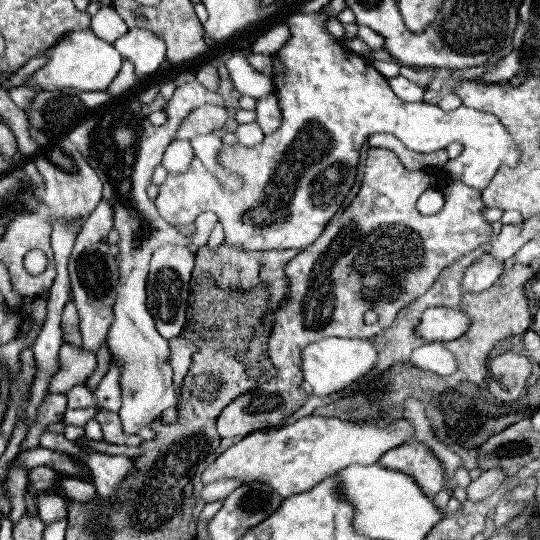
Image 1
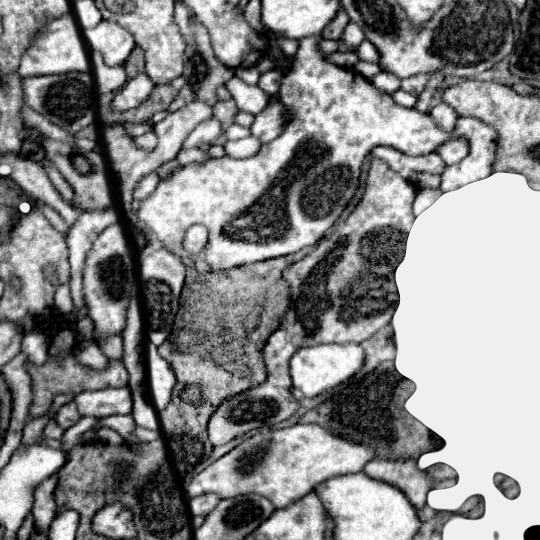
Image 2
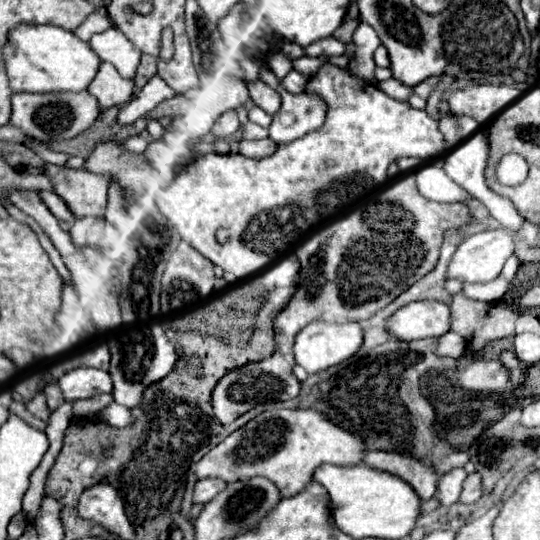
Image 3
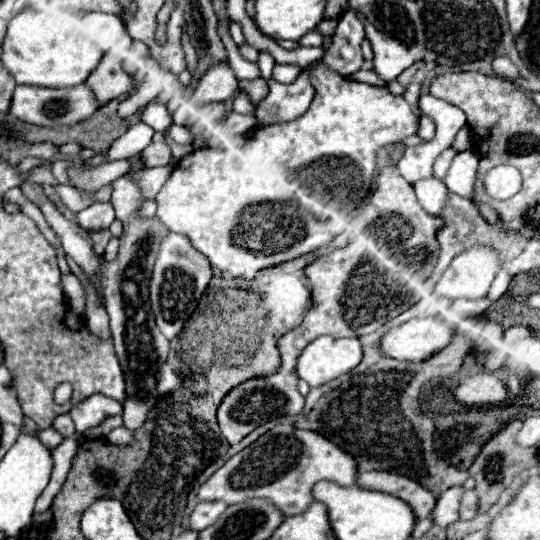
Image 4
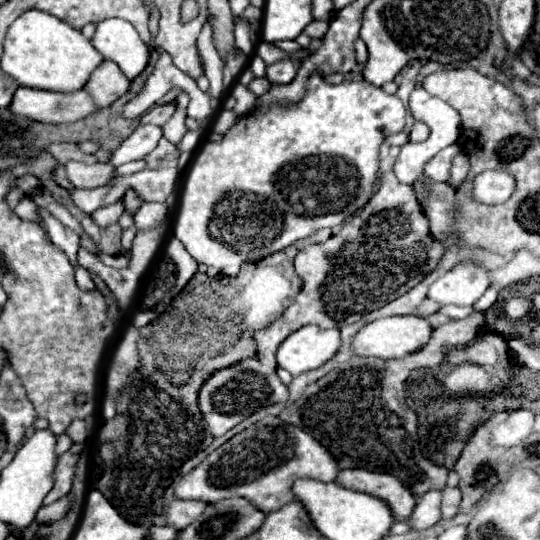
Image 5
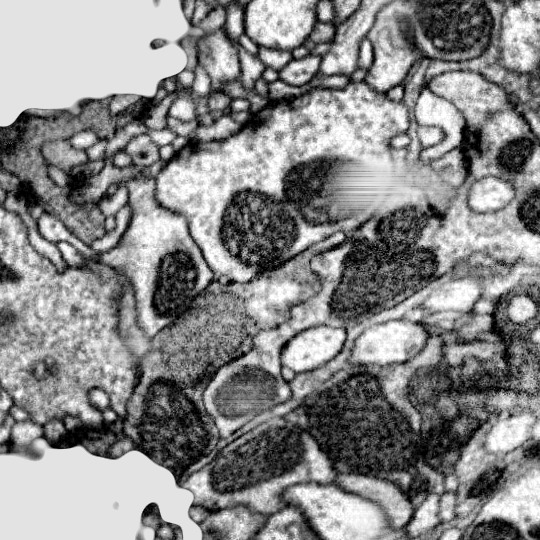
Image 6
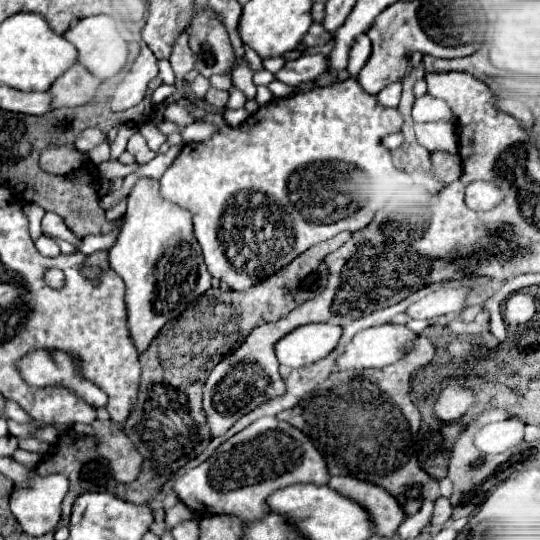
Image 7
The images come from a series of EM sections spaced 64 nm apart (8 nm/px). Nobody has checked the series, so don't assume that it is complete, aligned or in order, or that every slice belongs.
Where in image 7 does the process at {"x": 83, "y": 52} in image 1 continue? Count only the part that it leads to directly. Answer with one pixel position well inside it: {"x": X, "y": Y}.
{"x": 24, "y": 52}

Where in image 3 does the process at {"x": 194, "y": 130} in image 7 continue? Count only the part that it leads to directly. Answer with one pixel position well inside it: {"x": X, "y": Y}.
{"x": 252, "y": 132}

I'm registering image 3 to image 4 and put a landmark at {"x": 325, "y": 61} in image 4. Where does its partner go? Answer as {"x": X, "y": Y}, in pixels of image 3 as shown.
{"x": 340, "y": 71}

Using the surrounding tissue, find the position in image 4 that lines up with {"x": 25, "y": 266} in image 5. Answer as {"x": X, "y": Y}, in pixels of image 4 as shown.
{"x": 13, "y": 264}

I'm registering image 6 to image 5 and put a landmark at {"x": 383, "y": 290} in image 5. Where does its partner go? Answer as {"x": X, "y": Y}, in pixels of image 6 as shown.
{"x": 392, "y": 293}

